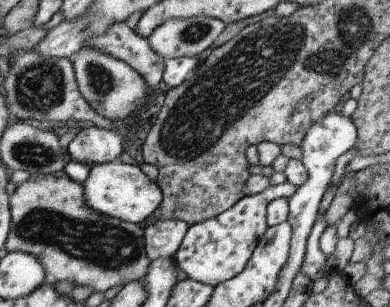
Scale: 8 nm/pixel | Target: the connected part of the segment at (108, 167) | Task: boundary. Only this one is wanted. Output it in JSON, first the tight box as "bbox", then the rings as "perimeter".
{"bbox":[82,160,162,223],"perimeter":[[[113,160],[89,167],[82,185],[82,196],[87,207],[104,216],[129,223],[139,223],[152,215],[162,202],[162,191],[155,181],[149,180],[139,166]]]}

